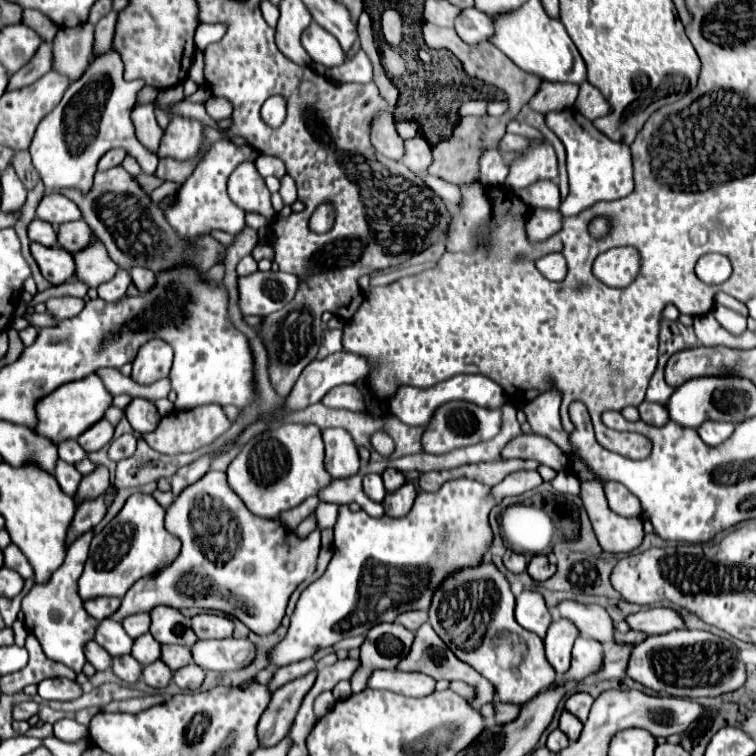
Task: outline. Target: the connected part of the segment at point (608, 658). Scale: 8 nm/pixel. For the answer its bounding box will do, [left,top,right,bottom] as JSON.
[587,644,633,682]

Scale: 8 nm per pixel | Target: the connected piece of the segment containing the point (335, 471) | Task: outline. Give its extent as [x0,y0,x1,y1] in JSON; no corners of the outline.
[323,428,359,478]

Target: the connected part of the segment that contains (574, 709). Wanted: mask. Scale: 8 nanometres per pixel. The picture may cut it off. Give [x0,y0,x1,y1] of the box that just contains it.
[565,692,593,722]

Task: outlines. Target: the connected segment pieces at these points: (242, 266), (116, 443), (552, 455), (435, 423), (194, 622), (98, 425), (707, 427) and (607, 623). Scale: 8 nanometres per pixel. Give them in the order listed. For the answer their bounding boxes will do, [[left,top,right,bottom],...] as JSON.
[[237,256,257,276],[109,434,137,462],[501,434,567,470],[421,400,501,454],[191,612,233,638],[79,420,113,454],[697,420,733,446],[557,600,615,644]]

